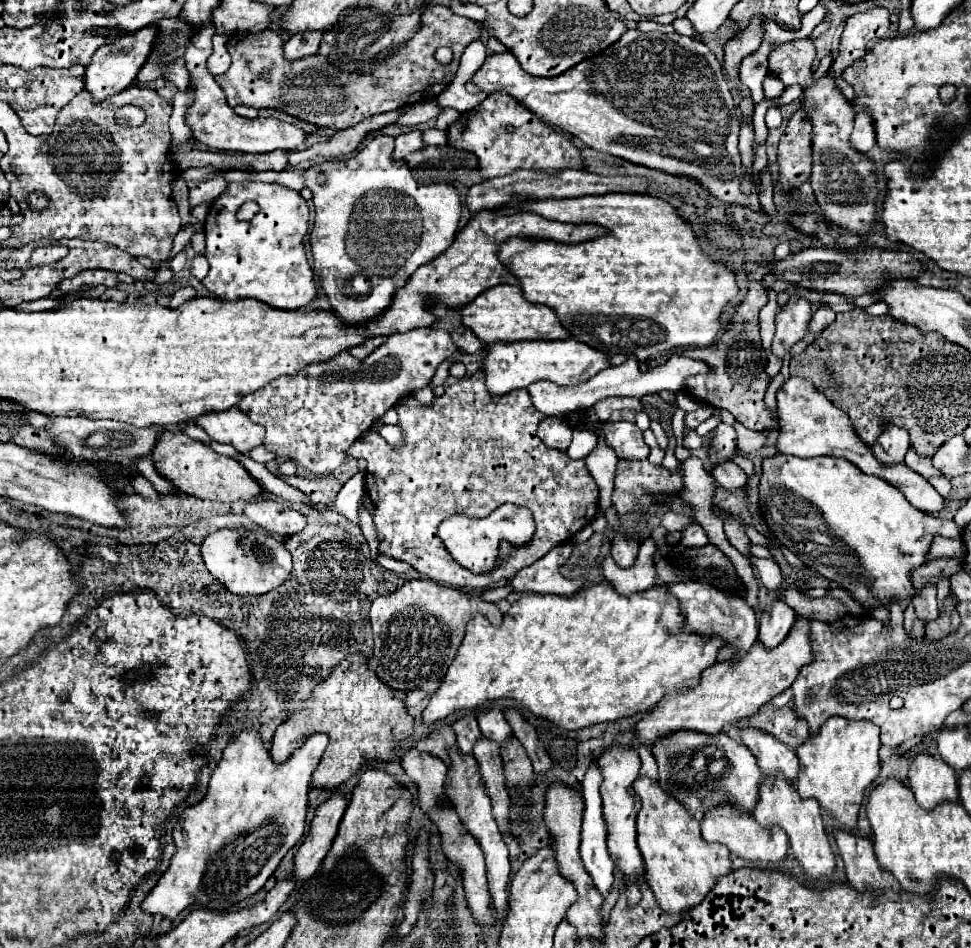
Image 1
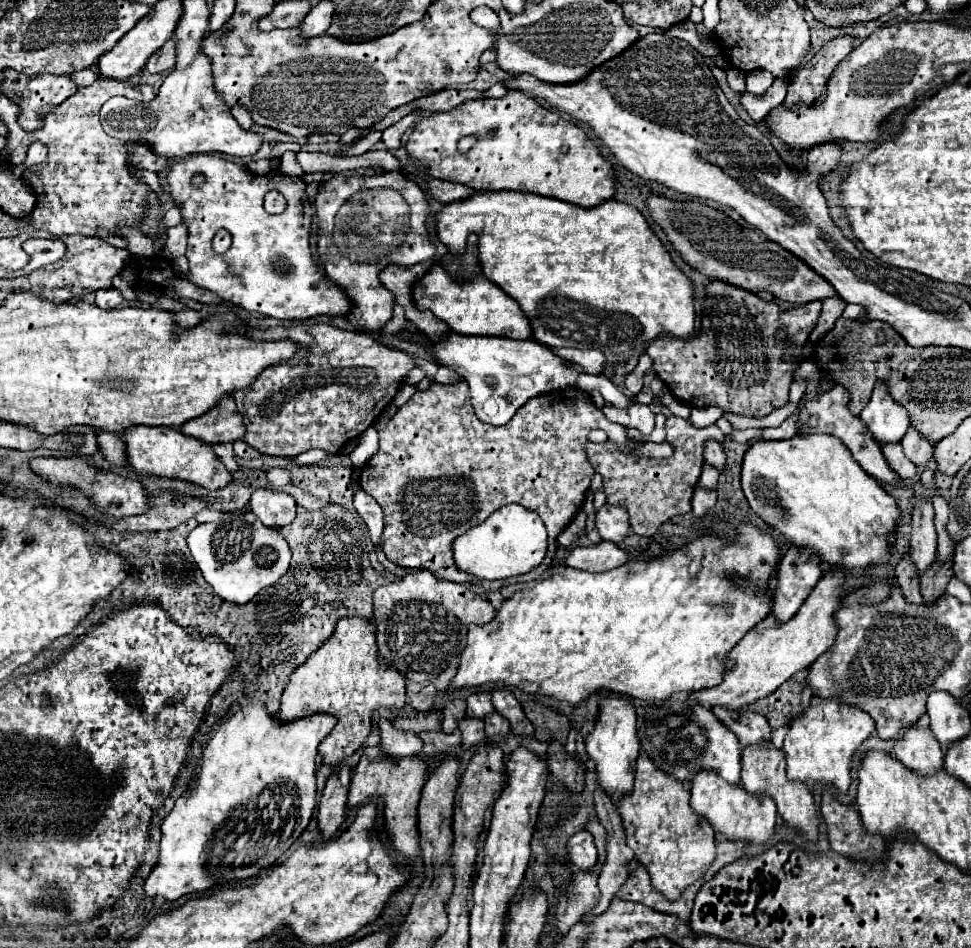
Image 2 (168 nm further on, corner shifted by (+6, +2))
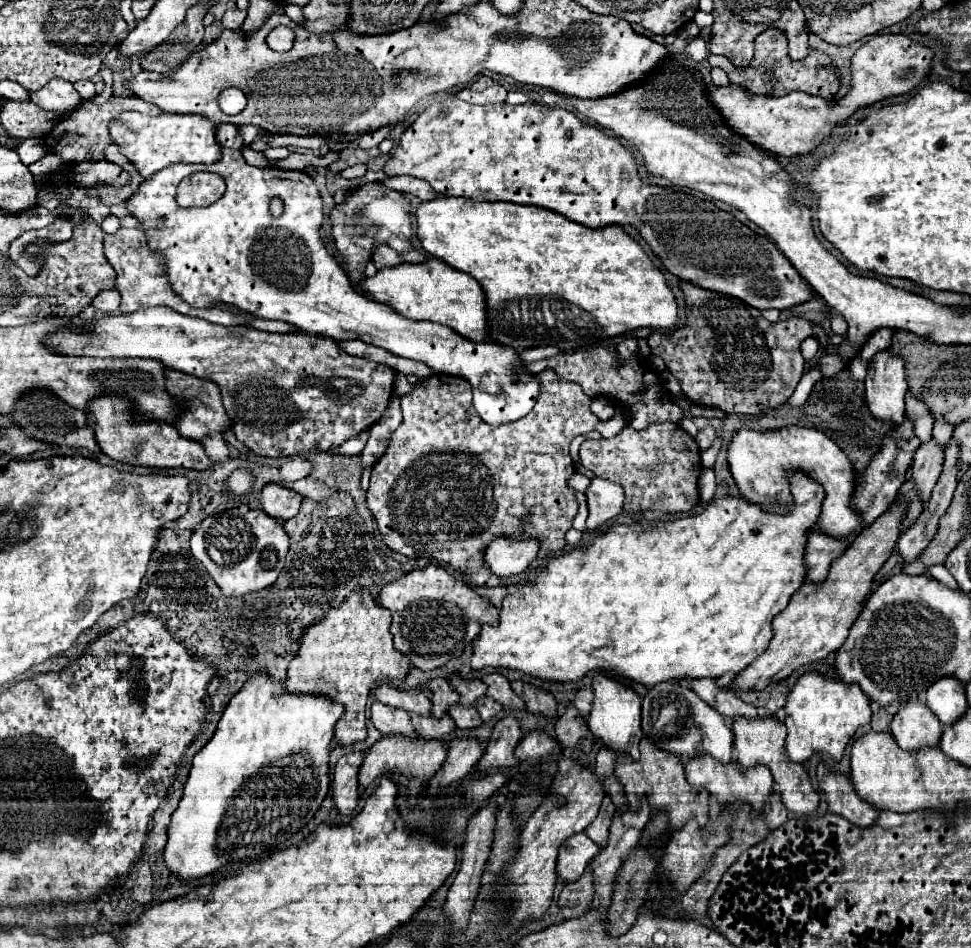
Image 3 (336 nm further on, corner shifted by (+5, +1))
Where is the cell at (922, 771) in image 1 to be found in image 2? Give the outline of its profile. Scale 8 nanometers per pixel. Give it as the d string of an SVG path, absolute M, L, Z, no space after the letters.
M912 726L910 730L906 730L902 738L894 742L892 754L910 770L924 774L932 774L944 764L942 746L938 744L938 740L934 740L930 728L920 726Z

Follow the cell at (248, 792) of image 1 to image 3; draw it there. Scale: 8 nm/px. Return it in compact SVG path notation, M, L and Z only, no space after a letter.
M265 675L249 679L225 707L215 735L193 757L183 797L167 827L165 869L185 883L211 875L227 867L229 861L257 859L279 851L315 817L329 791L329 743L341 715L343 705L327 697L291 695Z

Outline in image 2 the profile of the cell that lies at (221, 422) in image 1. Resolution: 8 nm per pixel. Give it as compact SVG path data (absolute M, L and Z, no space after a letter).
M224 396L216 404L216 408L208 410L204 416L188 420L182 426L182 432L206 444L218 444L218 442L242 440L242 436L246 434L246 428L242 424L242 416L236 410L234 398Z

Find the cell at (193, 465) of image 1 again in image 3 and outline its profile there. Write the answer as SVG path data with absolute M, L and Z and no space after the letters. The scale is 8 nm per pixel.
M99 397L91 403L91 413L95 421L95 439L105 455L123 463L123 465L143 465L157 469L209 469L213 463L205 455L205 449L199 441L191 441L179 435L175 425L165 421L143 421L137 423L131 417L131 405L119 397Z

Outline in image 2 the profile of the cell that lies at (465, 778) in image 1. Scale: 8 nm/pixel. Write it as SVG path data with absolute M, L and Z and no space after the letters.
M434 730L434 732L420 732L418 734L424 742L424 754L426 756L436 756L436 754L444 754L450 752L454 746L460 744L460 732L454 730L452 734L446 734L442 730Z

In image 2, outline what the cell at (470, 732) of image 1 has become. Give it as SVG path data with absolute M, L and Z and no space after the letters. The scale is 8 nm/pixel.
M458 698L448 700L446 706L442 708L442 716L444 716L444 720L442 720L442 730L444 730L444 732L454 732L454 730L458 728L456 722L458 722L462 716L466 716L466 702L464 702L464 700L458 700Z

